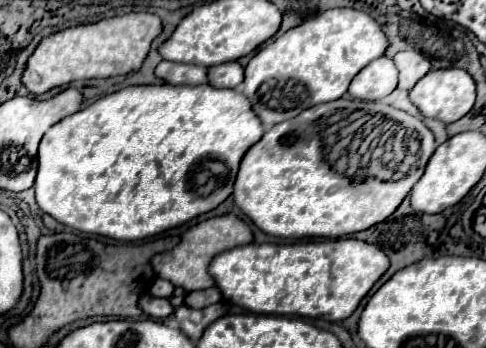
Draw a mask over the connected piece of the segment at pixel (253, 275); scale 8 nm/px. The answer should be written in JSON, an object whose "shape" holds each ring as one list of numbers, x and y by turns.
{"shape":[[357,238,309,240,295,244,245,244,213,258,209,274,225,300,255,314,327,318,341,322,387,270,389,258]]}

